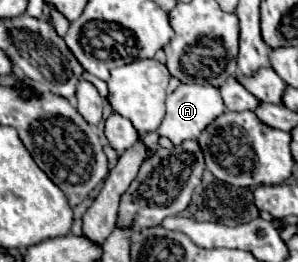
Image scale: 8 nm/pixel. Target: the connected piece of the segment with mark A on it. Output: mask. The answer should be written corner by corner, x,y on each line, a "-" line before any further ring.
182,83
172,95
168,95
166,99
166,117
162,121
162,125
158,127
156,133
150,133
150,135
144,135
144,143
148,147
148,155
152,155
156,151
156,139
158,135
166,135
174,145
186,141
186,139
196,139
200,137
200,133
218,117
226,111
226,105
222,101
222,95
220,95
220,87
214,87
214,85
198,85
198,83

